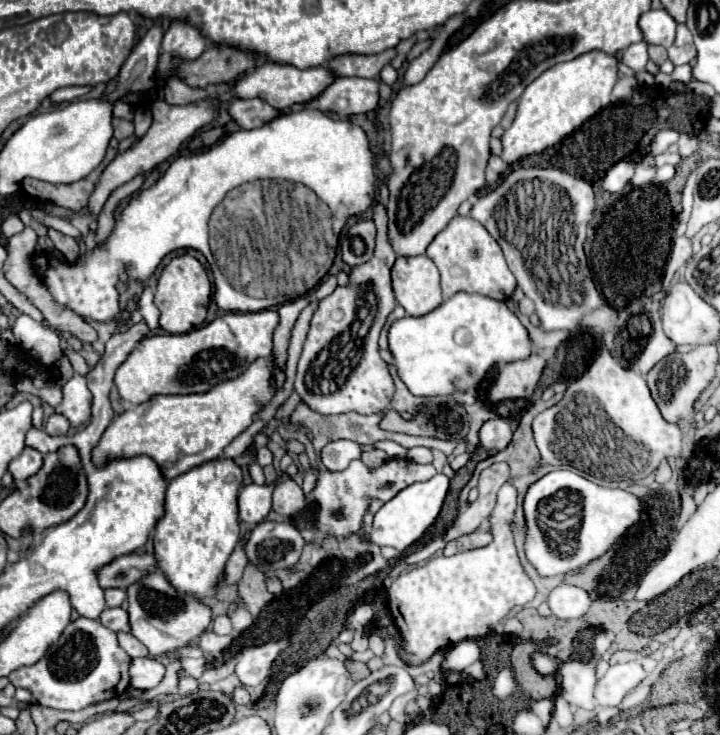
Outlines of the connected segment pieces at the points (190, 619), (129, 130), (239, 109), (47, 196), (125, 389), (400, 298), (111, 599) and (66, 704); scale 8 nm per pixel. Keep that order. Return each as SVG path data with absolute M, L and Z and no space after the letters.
M162 572L148 574L142 582L128 588L128 616L132 634L146 644L150 656L158 656L168 650L188 646L196 640L212 622L212 610L186 592L178 592Z
M114 118L112 120L112 126L114 126L114 136L112 136L112 142L110 142L110 148L118 148L118 142L132 136L134 134L134 124L128 122L128 120L120 120L120 118Z
M252 98L252 100L232 100L228 114L240 128L250 130L250 128L260 128L262 124L274 120L278 116L278 110L260 98Z
M90 176L72 184L48 184L48 182L30 180L30 186L22 184L22 190L38 200L54 202L62 208L78 212L88 204L88 196L94 188L94 182L96 180L90 180Z
M260 310L260 312L226 312L212 320L208 326L200 330L192 330L186 334L158 334L146 336L138 342L132 354L122 362L114 374L114 382L118 394L128 404L142 404L158 394L192 394L192 392L206 392L214 384L236 378L254 358L270 356L272 352L272 332L278 324L276 310Z
M428 256L396 258L392 268L392 288L396 302L408 316L426 316L444 302L440 272Z
M120 588L106 590L106 606L108 606L108 608L120 606L124 600L126 600L126 590L120 590Z
M78 618L70 622L60 640L34 666L18 668L8 678L14 686L32 692L34 702L56 710L82 710L120 696L128 688L130 656L120 648L116 632L106 628L100 620Z

